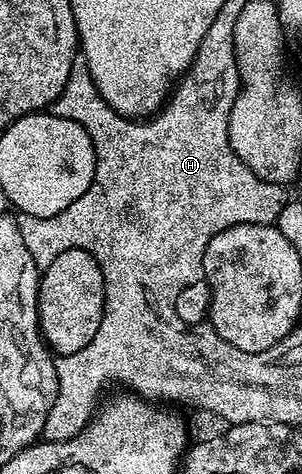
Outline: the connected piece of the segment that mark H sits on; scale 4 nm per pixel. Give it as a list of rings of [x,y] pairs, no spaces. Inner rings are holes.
[[[204,47],[204,67],[192,79],[200,79],[200,87],[204,87],[204,115],[163,115],[159,110],[143,121],[117,115],[97,94],[83,61],[72,64],[66,89],[55,101],[55,114],[77,122],[89,135],[96,154],[95,182],[78,197],[76,207],[68,215],[59,212],[60,219],[52,216],[48,227],[20,227],[20,233],[29,256],[39,265],[47,265],[66,250],[85,250],[92,255],[104,278],[104,311],[94,334],[96,343],[90,341],[80,352],[55,360],[56,400],[44,422],[43,434],[49,443],[76,438],[97,410],[96,398],[104,383],[125,383],[125,388],[134,389],[140,375],[156,375],[156,371],[180,371],[180,375],[196,375],[200,379],[204,375],[204,347],[200,347],[200,355],[188,355],[192,339],[176,335],[176,331],[185,328],[176,316],[178,293],[186,285],[201,282],[206,245],[214,236],[231,227],[275,224],[284,208],[285,188],[276,185],[270,189],[269,184],[241,164],[228,144],[228,117],[241,89],[233,54],[220,47],[220,55],[216,55],[216,47],[212,51]]]

